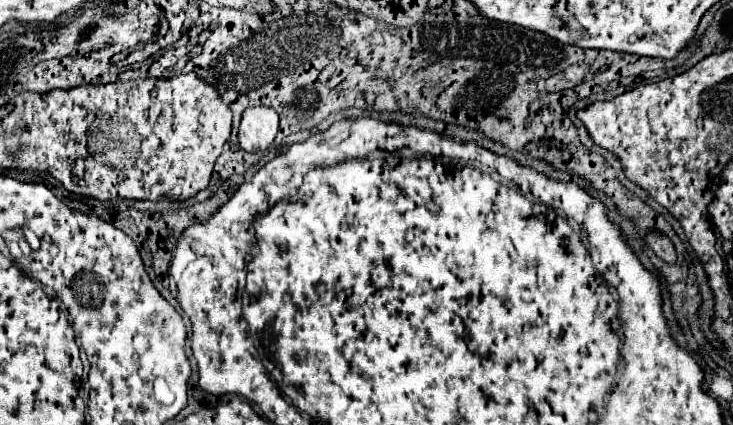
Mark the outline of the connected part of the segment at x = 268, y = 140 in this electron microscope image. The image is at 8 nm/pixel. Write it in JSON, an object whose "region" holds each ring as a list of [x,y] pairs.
{"region":[[[248,107],[242,113],[238,143],[248,153],[266,151],[278,133],[278,113],[272,107]]]}

